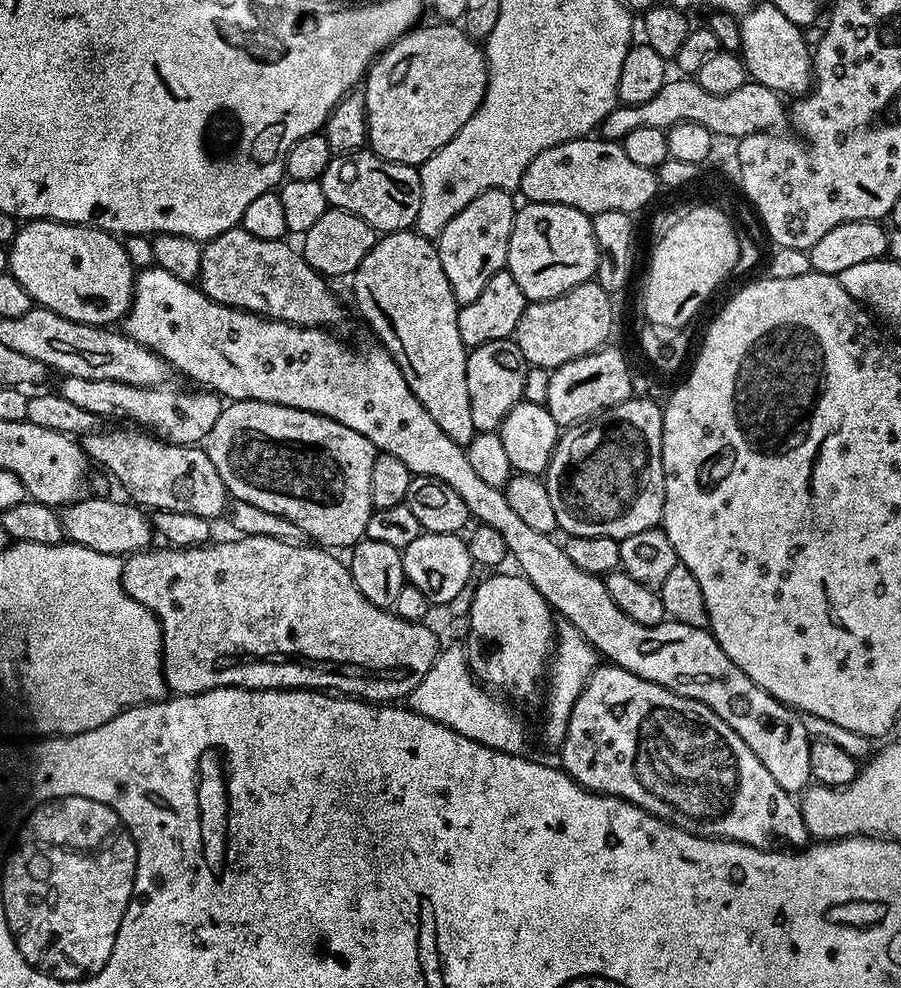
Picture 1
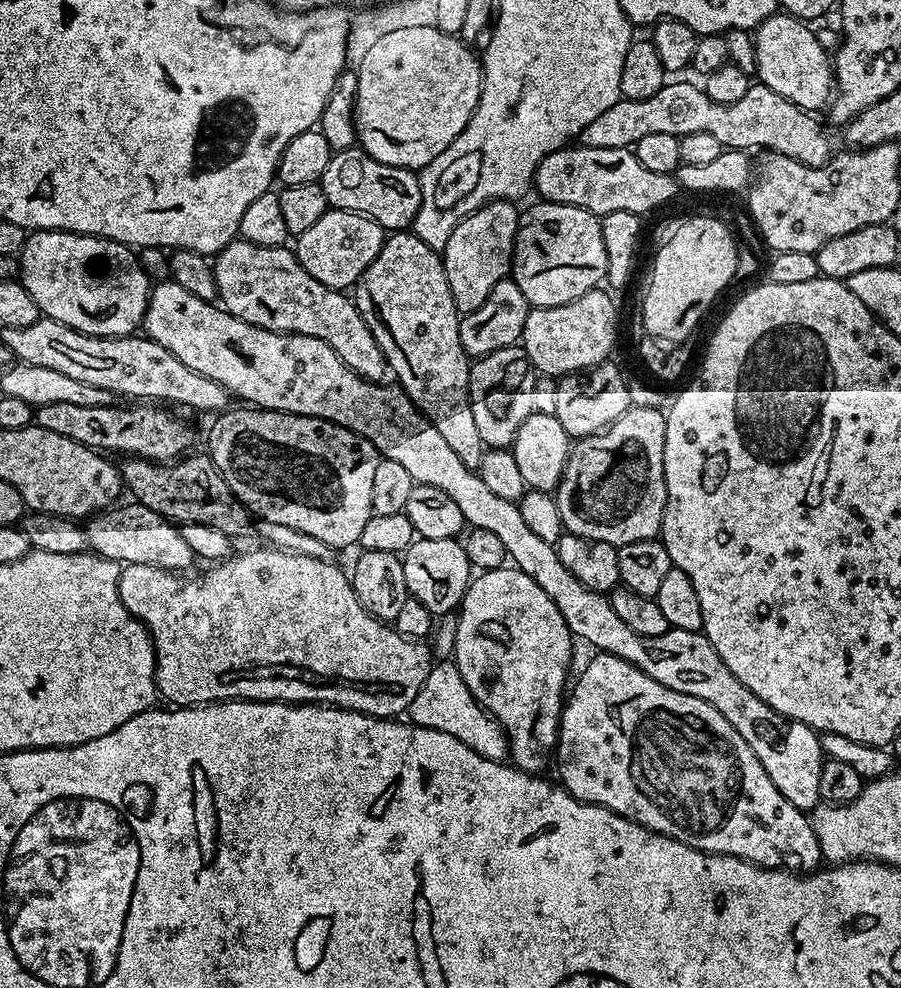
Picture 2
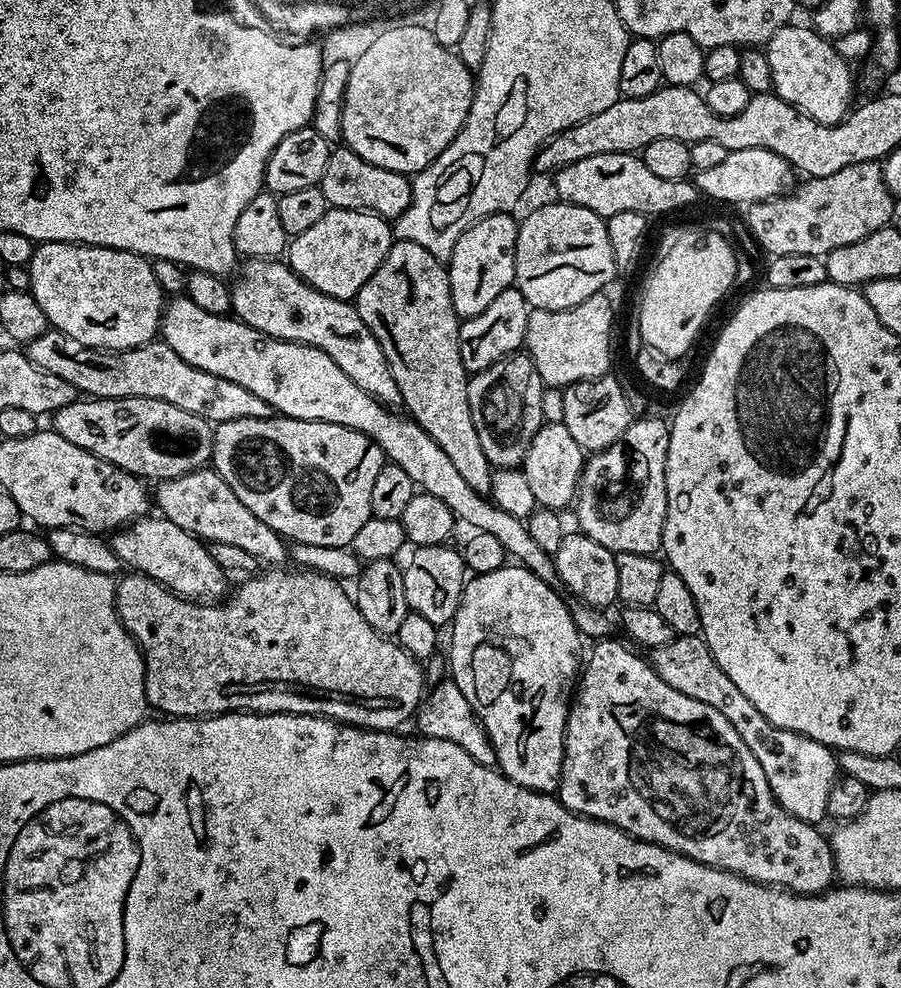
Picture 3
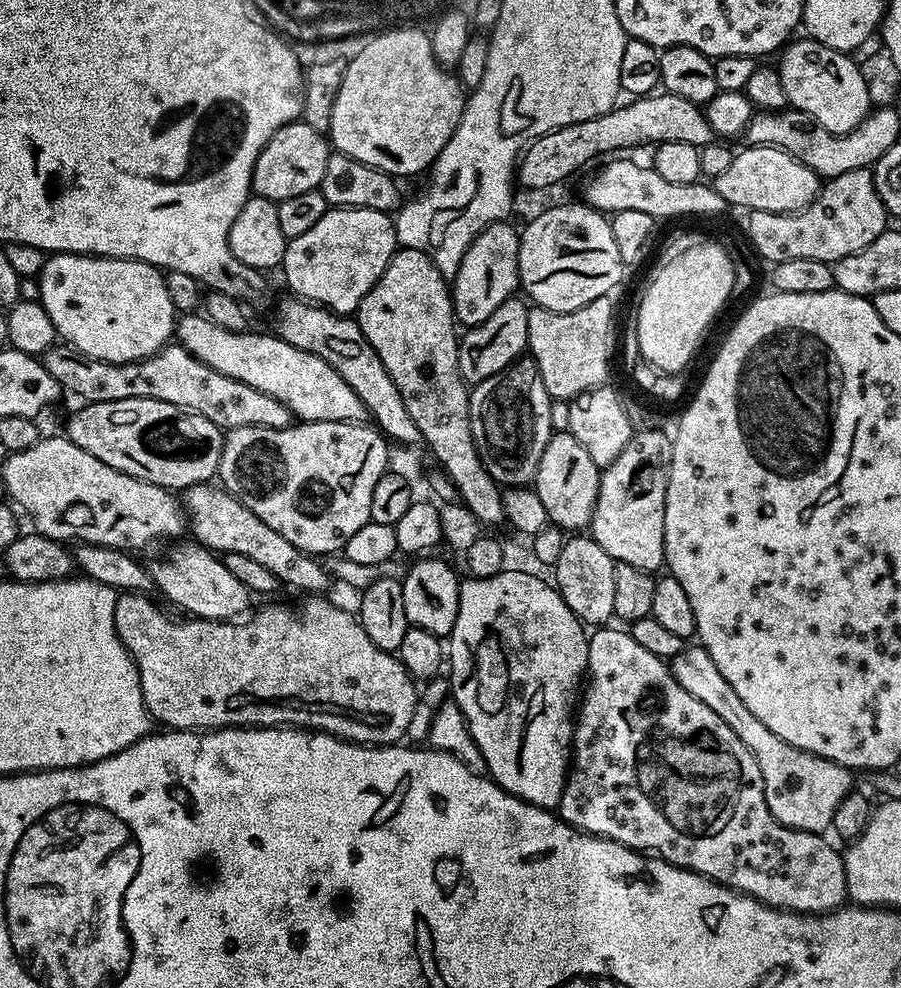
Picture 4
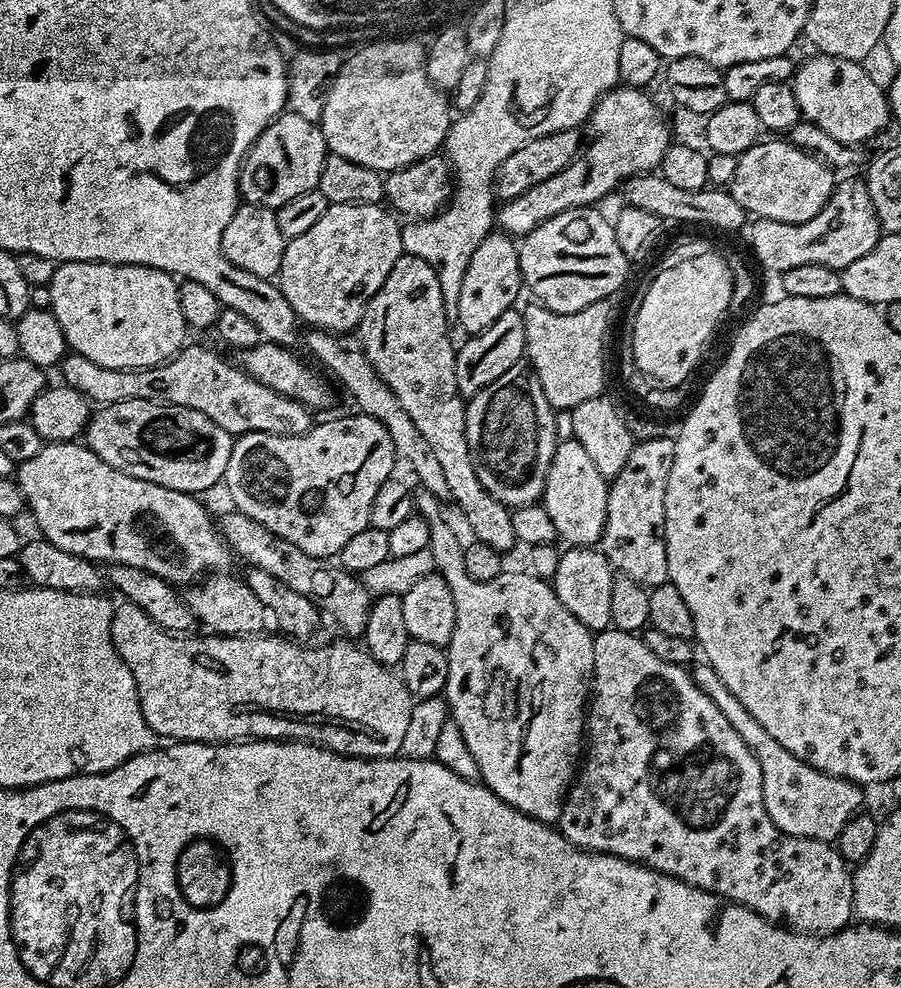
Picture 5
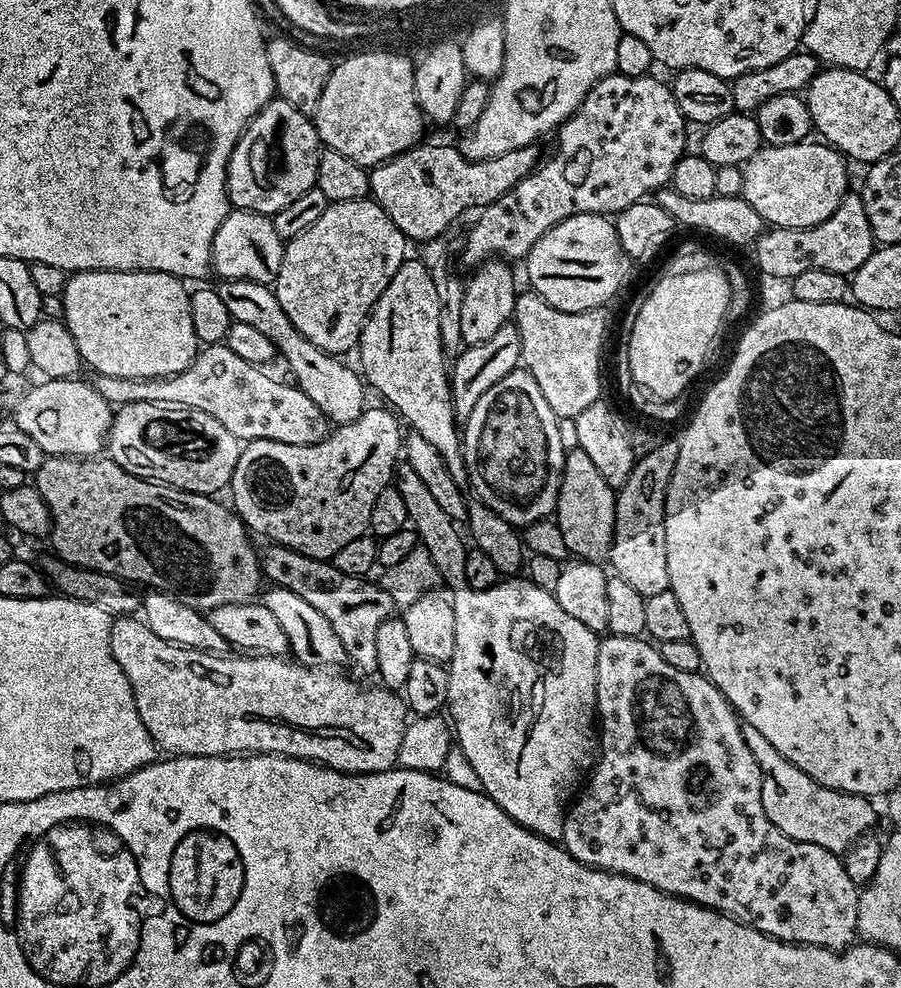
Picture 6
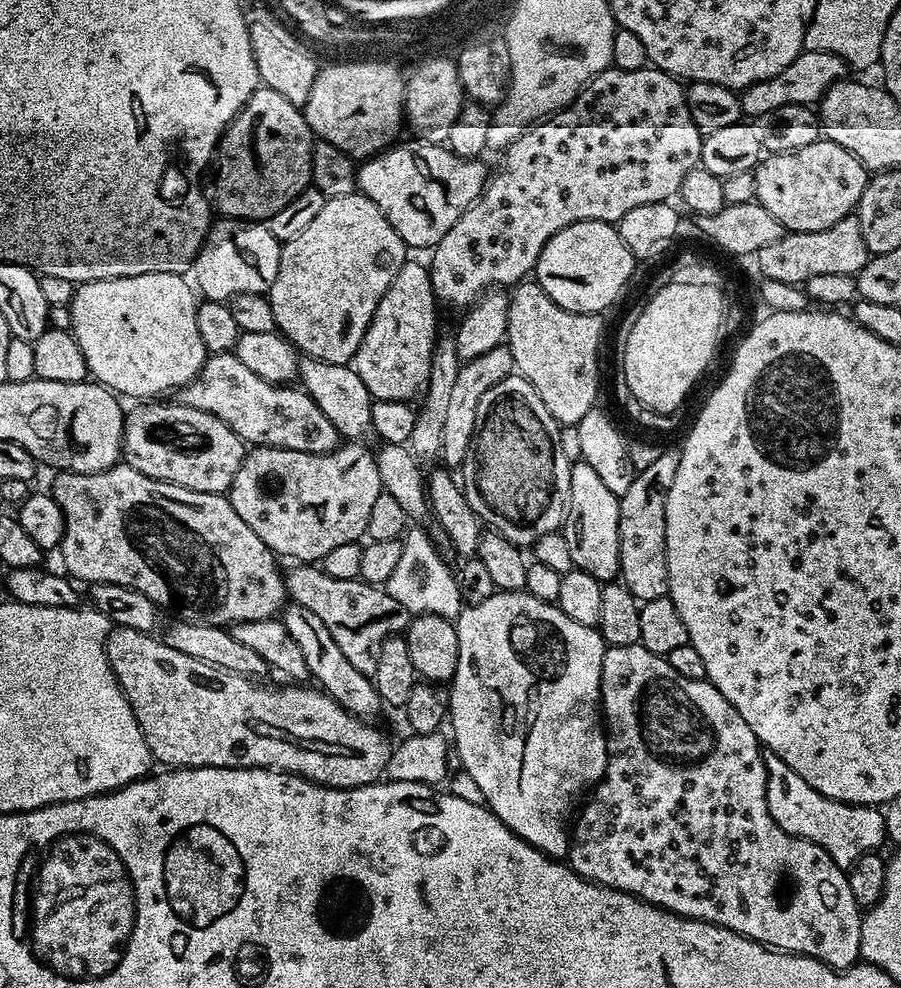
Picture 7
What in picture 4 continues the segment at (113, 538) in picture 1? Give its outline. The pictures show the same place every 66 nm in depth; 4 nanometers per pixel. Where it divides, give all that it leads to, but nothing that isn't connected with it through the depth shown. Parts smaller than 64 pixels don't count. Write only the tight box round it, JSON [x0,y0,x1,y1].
[150,542,249,622]

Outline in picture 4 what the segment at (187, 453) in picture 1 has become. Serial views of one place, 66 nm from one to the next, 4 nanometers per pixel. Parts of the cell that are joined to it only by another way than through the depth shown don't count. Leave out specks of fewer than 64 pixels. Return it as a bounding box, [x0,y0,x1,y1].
[182,482,330,594]

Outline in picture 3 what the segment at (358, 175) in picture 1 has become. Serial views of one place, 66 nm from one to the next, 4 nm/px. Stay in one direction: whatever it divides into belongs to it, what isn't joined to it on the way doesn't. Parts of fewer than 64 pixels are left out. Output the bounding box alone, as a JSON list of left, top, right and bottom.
[318,146,412,222]

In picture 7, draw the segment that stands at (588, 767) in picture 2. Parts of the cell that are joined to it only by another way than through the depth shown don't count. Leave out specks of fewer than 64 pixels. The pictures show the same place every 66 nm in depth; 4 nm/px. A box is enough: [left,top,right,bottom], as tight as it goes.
[566,643,862,970]

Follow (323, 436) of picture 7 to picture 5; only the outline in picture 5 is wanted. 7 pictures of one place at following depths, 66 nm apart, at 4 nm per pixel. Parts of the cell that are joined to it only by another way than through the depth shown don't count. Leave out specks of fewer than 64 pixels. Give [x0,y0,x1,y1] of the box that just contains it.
[58,346,314,438]

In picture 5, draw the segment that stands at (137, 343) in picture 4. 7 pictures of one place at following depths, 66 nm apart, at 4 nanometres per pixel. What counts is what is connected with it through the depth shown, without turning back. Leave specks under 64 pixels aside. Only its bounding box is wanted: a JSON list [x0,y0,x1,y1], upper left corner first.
[47,262,190,368]

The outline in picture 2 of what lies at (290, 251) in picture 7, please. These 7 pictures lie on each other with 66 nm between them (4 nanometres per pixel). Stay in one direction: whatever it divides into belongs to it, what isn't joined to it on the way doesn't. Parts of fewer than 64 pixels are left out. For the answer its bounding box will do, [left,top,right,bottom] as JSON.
[294,207,385,290]

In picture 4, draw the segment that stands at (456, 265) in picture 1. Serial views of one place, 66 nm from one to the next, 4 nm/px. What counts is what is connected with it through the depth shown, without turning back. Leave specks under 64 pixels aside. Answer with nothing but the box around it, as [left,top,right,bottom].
[451,222,520,326]

